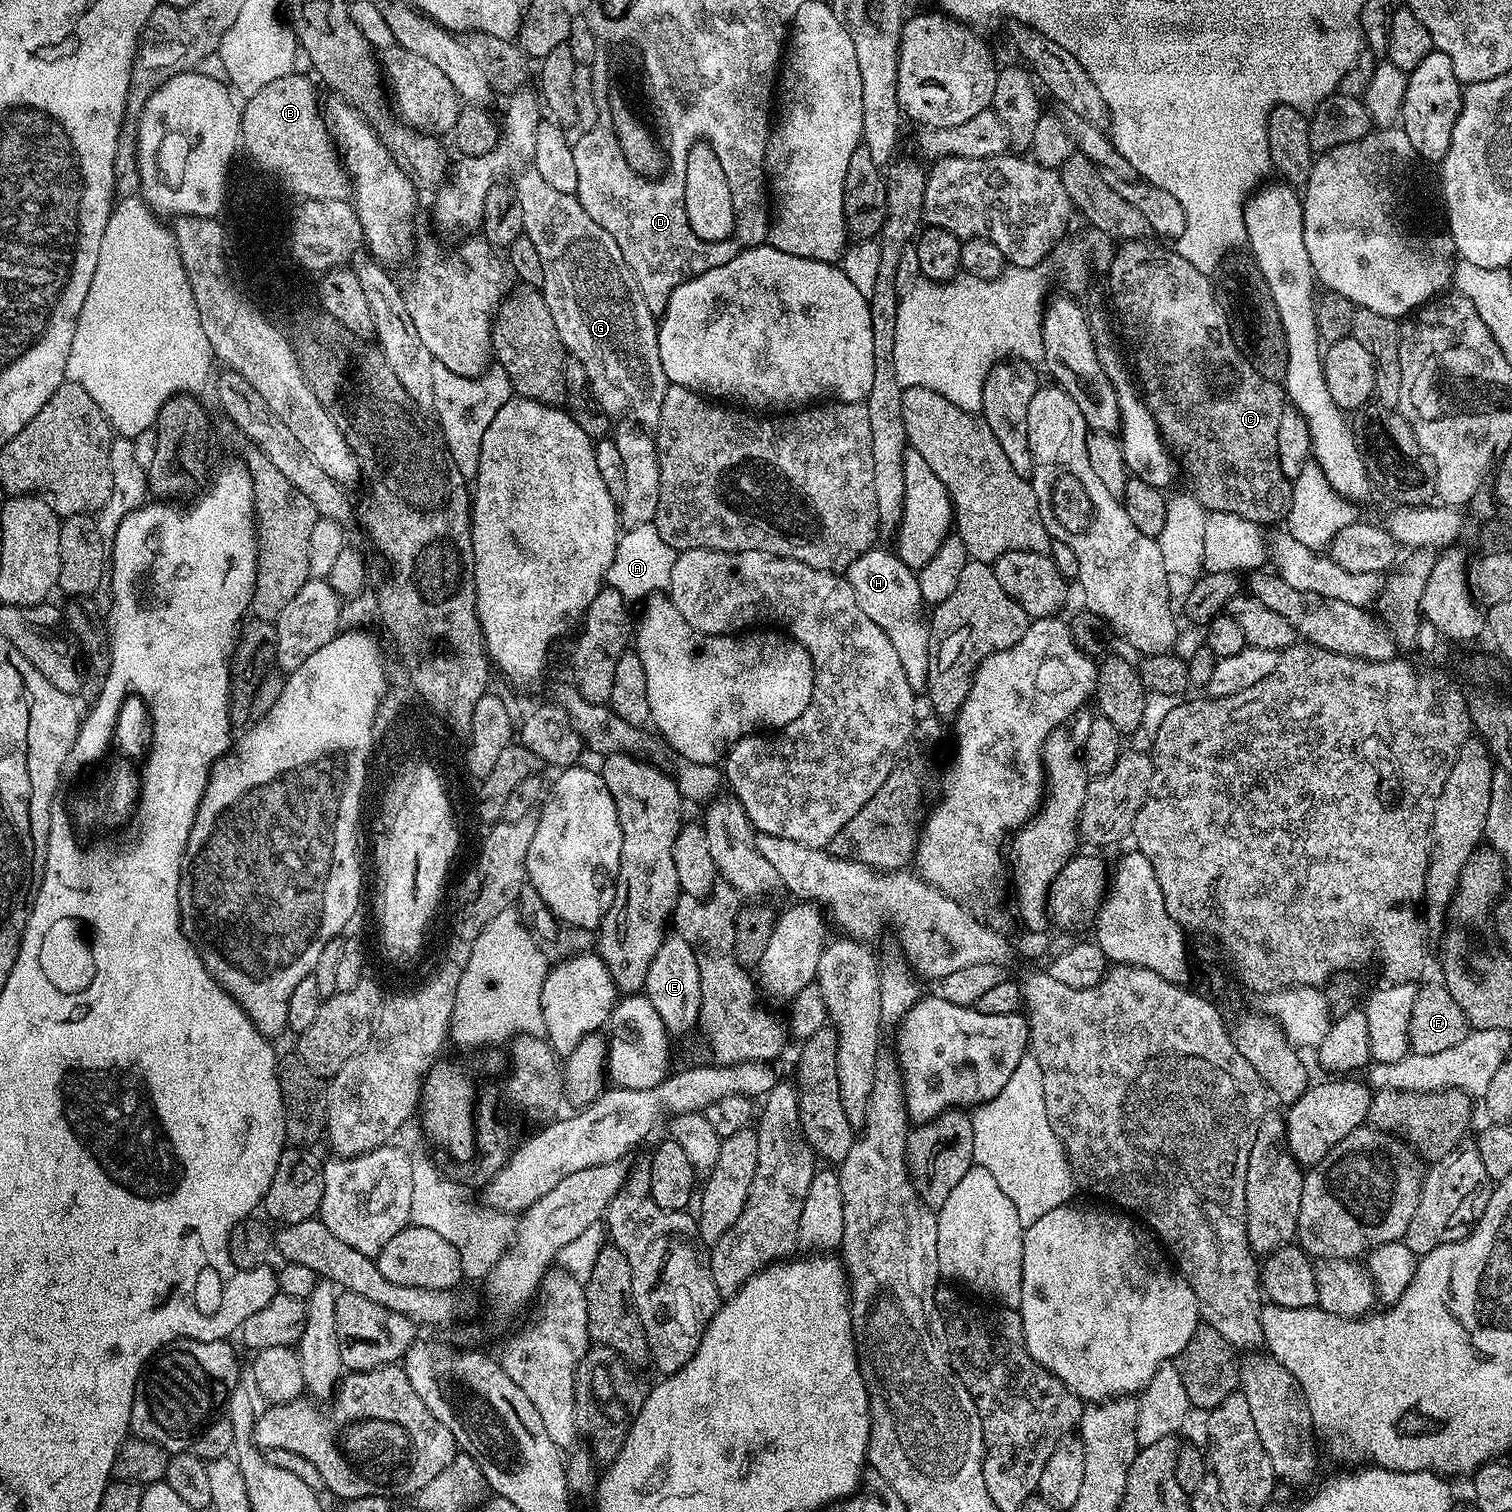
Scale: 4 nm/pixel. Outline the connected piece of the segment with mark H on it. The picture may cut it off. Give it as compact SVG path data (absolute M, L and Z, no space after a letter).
M873 546L863 552L846 569L846 579L854 590L854 598L858 598L858 606L862 606L862 611L877 626L882 626L886 638L890 638L898 659L902 662L902 670L906 670L906 682L910 682L913 692L920 694L928 687L932 638L922 590L918 590L918 575L913 568L896 557L895 551L888 549L887 552L880 547Z

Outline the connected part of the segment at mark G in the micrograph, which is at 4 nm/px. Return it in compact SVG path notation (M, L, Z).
M534 166L529 167L528 172L523 172L521 171L515 177L514 187L516 200L522 206L524 235L530 238L530 242L534 242L534 250L538 250L538 258L542 258L544 301L546 306L550 306L550 318L554 318L554 327L558 330L558 338L562 338L565 353L578 358L578 362L582 362L582 366L586 370L588 387L591 388L596 403L608 413L609 417L627 418L640 426L655 426L660 421L662 398L666 394L669 382L662 370L662 358L658 358L658 338L656 337L658 320L657 317L652 317L652 312L648 309L651 308L650 301L642 294L642 290L638 290L638 282L634 282L634 274L630 270L630 266L626 266L626 258L622 258L622 250L618 250L618 242L614 242L612 235L606 230L602 230L602 226L598 226L598 222L594 222L594 218L590 218L590 214L586 214L586 210L582 210L575 195L562 194L562 190L554 190L554 186L549 186L546 178L542 178L542 174L538 174L538 170Z

